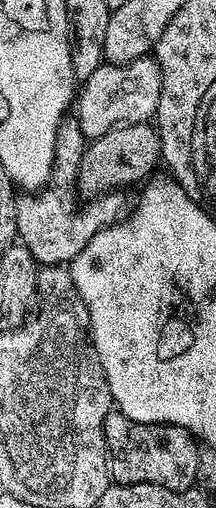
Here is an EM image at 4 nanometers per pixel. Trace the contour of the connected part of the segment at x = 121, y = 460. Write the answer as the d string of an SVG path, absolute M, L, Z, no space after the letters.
M119 410L108 413L104 423L110 476L117 484L157 484L184 492L196 484L200 444L191 432L173 424L147 424L126 418Z

